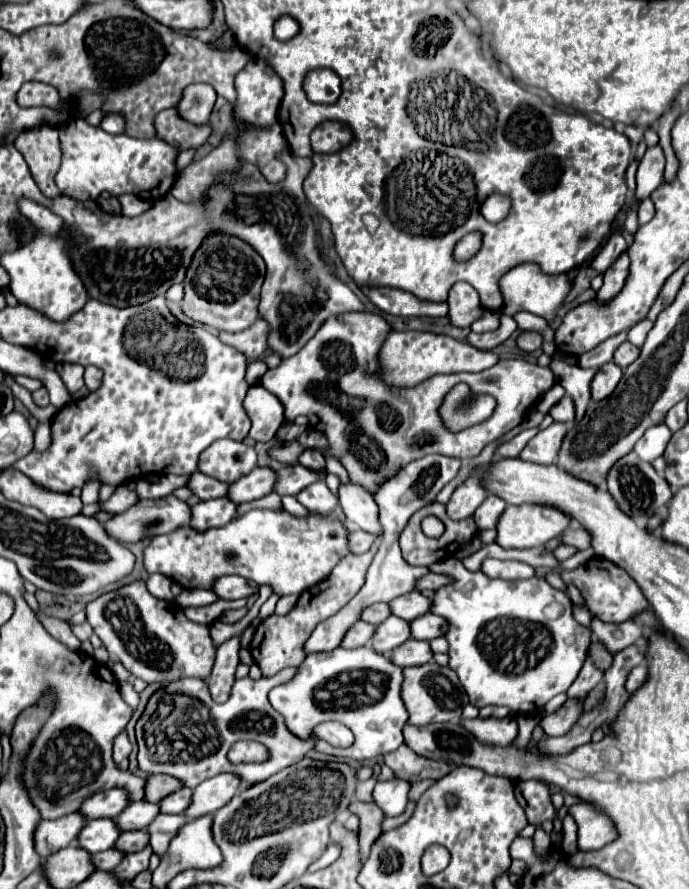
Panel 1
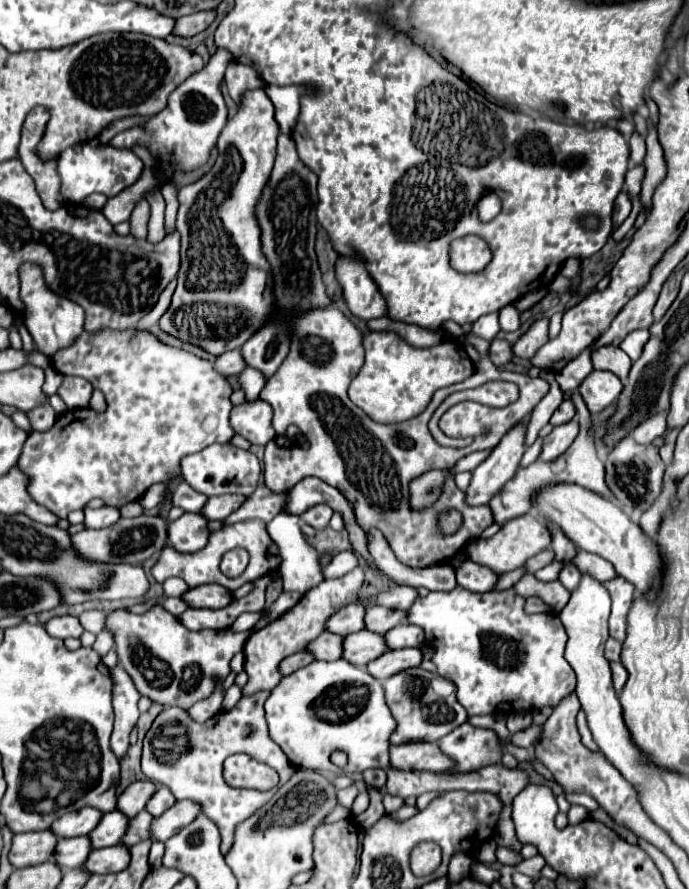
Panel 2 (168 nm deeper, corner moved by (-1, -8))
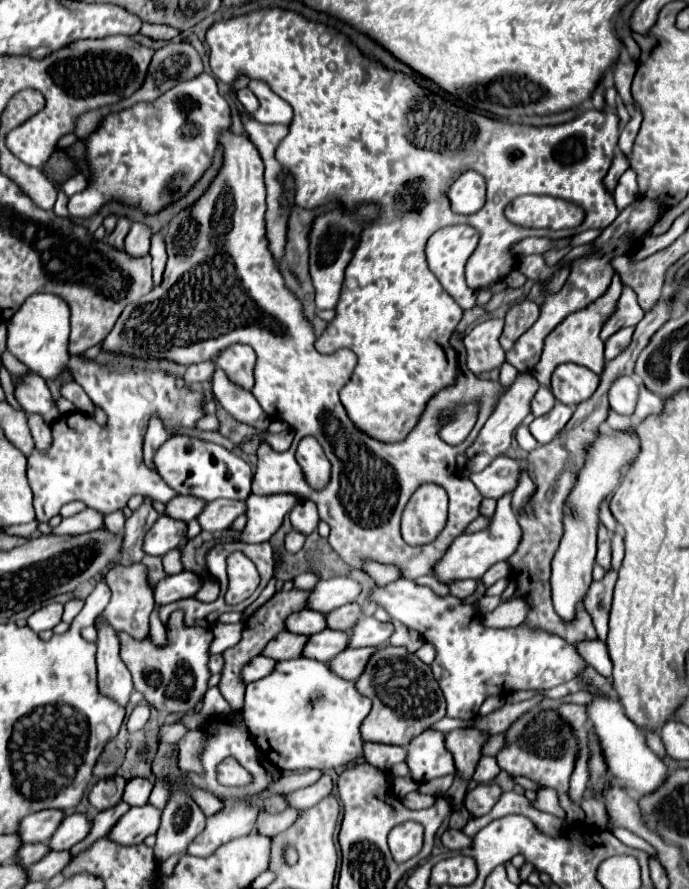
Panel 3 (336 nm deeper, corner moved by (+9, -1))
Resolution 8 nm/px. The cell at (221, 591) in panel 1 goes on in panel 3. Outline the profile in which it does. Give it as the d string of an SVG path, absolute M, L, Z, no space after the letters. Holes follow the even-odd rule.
M182 570L180 574L162 578L154 586L154 602L156 604L170 604L180 598L190 598L200 590L200 586L202 586L202 580L196 574Z

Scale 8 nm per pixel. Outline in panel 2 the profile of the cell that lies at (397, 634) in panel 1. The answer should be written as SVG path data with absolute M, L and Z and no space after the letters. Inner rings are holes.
M362 629L354 635L346 637L346 649L344 649L344 659L358 667L366 667L366 663L378 659L382 653L386 653L388 645L384 635Z

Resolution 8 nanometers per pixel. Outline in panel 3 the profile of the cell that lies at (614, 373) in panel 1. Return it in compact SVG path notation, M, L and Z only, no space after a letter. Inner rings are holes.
M560 364L552 374L550 390L558 402L576 406L592 396L598 380L598 374L588 372L588 368L580 368L578 364Z

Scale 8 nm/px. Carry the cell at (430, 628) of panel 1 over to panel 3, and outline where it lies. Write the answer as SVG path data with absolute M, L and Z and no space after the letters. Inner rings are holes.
M374 616L360 618L354 628L350 630L348 648L362 648L362 646L384 646L390 642L390 636L394 632L392 624L378 622Z

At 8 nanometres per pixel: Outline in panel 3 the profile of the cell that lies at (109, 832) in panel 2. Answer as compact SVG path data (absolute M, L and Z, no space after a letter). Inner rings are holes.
M72 814L62 820L62 824L56 828L56 832L46 844L54 852L70 850L76 842L86 838L88 828L90 828L90 818L86 814Z

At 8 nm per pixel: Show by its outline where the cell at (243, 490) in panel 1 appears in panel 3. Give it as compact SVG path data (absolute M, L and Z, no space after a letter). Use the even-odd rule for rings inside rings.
M174 496L166 502L164 514L174 520L190 522L196 518L196 512L200 512L200 508L204 508L204 500L196 500L194 496Z

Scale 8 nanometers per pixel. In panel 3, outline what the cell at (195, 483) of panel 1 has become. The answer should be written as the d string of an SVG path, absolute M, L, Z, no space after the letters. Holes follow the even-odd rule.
M80 356L70 358L68 370L74 374L74 380L82 388L86 388L86 394L90 396L90 400L106 412L108 426L102 428L92 418L88 418L86 414L80 414L80 412L68 414L52 426L52 436L54 436L52 448L48 452L34 450L28 456L28 482L30 482L32 494L34 494L36 520L48 522L52 516L56 516L60 512L60 508L64 504L68 504L72 500L84 502L88 508L94 508L102 516L108 516L110 512L116 512L116 510L124 510L128 500L134 494L140 494L144 498L154 498L154 500L166 504L166 500L170 500L176 494L160 480L160 476L156 476L156 472L150 472L146 468L146 464L142 462L144 428L146 428L148 416L152 416L152 412L160 412L160 418L164 424L170 424L170 426L182 424L182 426L194 428L196 420L204 416L202 404L200 404L202 396L188 388L178 388L176 376L164 374L164 372L142 372L142 374L122 372L122 374L118 374L118 372L108 372L106 366L100 366L100 364L80 358Z

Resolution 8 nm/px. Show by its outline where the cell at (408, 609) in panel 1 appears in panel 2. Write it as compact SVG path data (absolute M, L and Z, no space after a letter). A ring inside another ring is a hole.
M382 605L366 609L366 629L370 631L386 633L400 623L406 623L406 611L398 611L398 609L390 609Z

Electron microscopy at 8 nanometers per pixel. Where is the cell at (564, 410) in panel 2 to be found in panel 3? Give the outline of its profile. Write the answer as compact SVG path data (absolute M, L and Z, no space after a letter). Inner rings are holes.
M540 386L540 390L536 392L536 396L532 398L532 414L534 416L544 416L544 414L548 414L550 410L552 410L552 404L554 404L556 400L554 400L554 396L552 396L552 392L548 390L548 388L544 388L544 386Z

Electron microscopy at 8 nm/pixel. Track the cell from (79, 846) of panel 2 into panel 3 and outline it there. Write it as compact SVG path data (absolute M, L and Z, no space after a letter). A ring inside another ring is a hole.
M22 844L16 852L16 864L20 864L22 868L30 868L32 864L36 864L36 860L40 860L46 854L48 854L46 844Z

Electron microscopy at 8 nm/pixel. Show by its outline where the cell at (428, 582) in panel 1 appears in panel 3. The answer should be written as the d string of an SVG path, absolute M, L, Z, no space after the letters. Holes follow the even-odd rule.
M328 578L318 580L314 588L310 588L306 608L316 612L330 612L332 608L338 608L340 604L354 602L360 594L360 584L350 578Z

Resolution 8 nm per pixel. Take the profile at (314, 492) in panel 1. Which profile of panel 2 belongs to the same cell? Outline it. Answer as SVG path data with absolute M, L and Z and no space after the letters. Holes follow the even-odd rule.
M322 503L322 505L314 505L314 507L306 509L306 511L300 513L298 517L300 517L300 521L304 521L304 523L310 525L310 527L314 527L316 531L322 531L322 529L328 525L332 513L334 513L334 511L332 511L328 505Z

